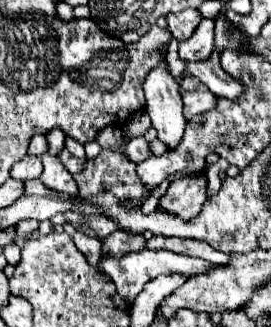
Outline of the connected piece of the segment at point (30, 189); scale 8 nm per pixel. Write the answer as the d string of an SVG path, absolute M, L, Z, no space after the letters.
M30 179L24 183L24 195L30 197L30 195L42 195L42 197L60 197L58 191L50 191L48 187L42 187L42 181L40 179Z

